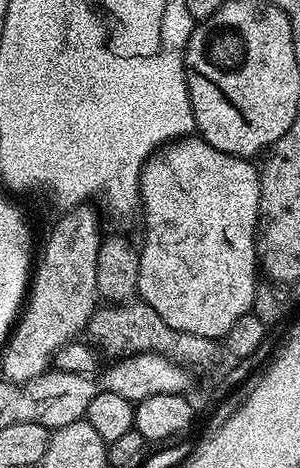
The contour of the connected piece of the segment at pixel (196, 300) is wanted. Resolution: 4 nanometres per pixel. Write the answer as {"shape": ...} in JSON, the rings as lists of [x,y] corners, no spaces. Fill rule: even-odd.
{"shape":[[[181,138],[165,144],[159,152],[152,153],[144,163],[144,171],[140,174],[142,212],[144,208],[144,224],[148,229],[144,232],[144,245],[139,245],[140,273],[138,274],[138,296],[148,304],[170,326],[186,334],[198,334],[202,338],[219,341],[238,322],[238,318],[249,315],[255,302],[255,288],[258,281],[258,257],[256,255],[256,233],[260,219],[260,173],[251,159],[242,156],[231,156],[214,146],[210,146],[203,138]]]}

